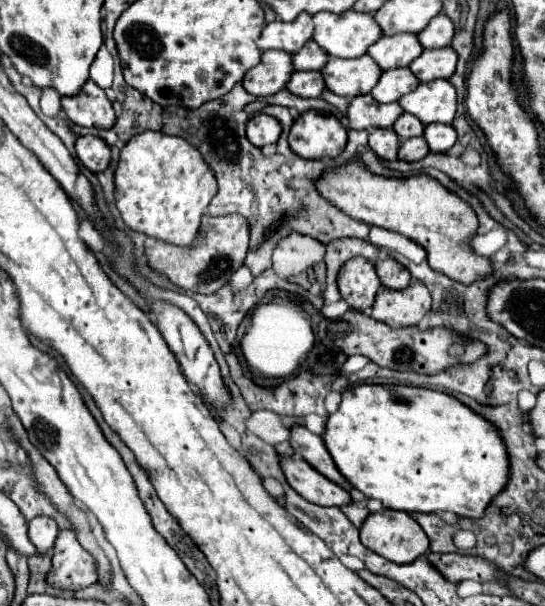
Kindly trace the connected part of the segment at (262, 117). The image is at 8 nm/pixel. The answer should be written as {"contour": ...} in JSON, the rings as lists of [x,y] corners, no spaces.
{"contour":[[[258,113],[258,115],[250,117],[246,123],[246,137],[256,147],[276,143],[280,133],[282,133],[282,127],[276,121],[276,117],[266,115],[266,113]]]}

